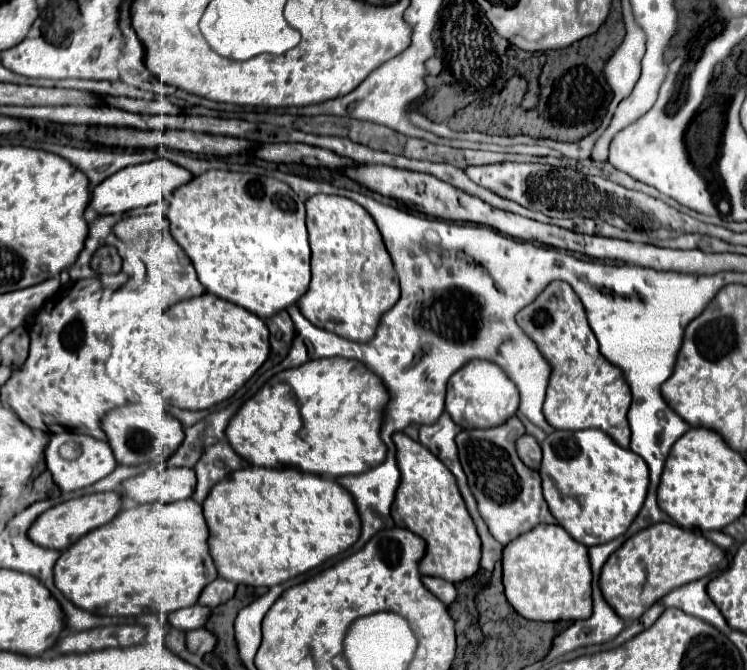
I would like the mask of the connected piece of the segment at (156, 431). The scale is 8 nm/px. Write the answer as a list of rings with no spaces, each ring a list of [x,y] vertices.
[[[123,405],[109,411],[101,419],[101,429],[107,435],[109,445],[113,447],[113,455],[117,455],[117,463],[121,465],[141,465],[155,457],[159,457],[165,449],[175,451],[183,439],[183,425],[169,411],[147,411],[141,405]]]

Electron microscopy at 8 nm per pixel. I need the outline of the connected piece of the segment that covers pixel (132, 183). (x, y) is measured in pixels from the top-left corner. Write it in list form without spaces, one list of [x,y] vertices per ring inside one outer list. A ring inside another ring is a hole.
[[[155,159],[149,163],[141,163],[141,165],[131,165],[131,167],[117,171],[111,177],[107,177],[103,183],[99,183],[93,189],[89,209],[97,211],[99,215],[115,215],[115,213],[125,213],[125,211],[135,209],[135,207],[145,207],[145,205],[161,201],[179,185],[191,181],[191,177],[193,175],[187,169],[175,165],[167,159]]]

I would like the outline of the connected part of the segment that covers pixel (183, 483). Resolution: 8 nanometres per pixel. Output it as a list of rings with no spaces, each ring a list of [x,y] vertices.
[[[167,465],[149,467],[145,473],[127,479],[121,495],[135,503],[173,503],[189,499],[195,491],[195,471]]]

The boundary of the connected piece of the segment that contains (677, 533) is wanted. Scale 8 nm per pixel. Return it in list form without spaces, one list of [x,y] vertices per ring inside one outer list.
[[[657,523],[641,529],[613,555],[609,555],[599,575],[599,587],[605,601],[613,607],[613,611],[617,611],[617,615],[621,615],[625,621],[635,621],[669,591],[689,581],[707,577],[713,571],[723,571],[725,567],[725,551],[707,541],[703,535],[695,535],[673,523]]]

